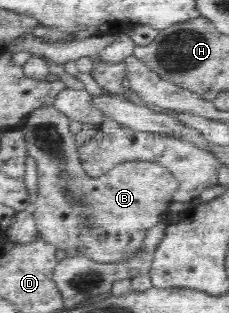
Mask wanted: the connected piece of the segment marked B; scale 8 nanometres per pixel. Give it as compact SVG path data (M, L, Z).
M48 106L40 108L40 110L30 115L19 126L20 130L24 133L25 142L27 145L27 152L29 156L34 158L37 166L37 200L32 206L33 218L35 220L35 226L42 239L53 244L58 250L64 250L67 256L85 256L95 260L96 262L104 263L119 263L126 260L128 257L139 253L139 250L144 247L144 237L147 235L149 228L155 227L162 220L166 220L165 214L167 213L168 205L174 201L173 194L179 189L178 179L165 167L155 162L150 161L128 161L119 165L116 165L109 173L96 178L92 178L85 174L83 166L81 165L80 155L78 155L78 148L75 144L75 134L70 132L69 122L71 120L57 108Z

